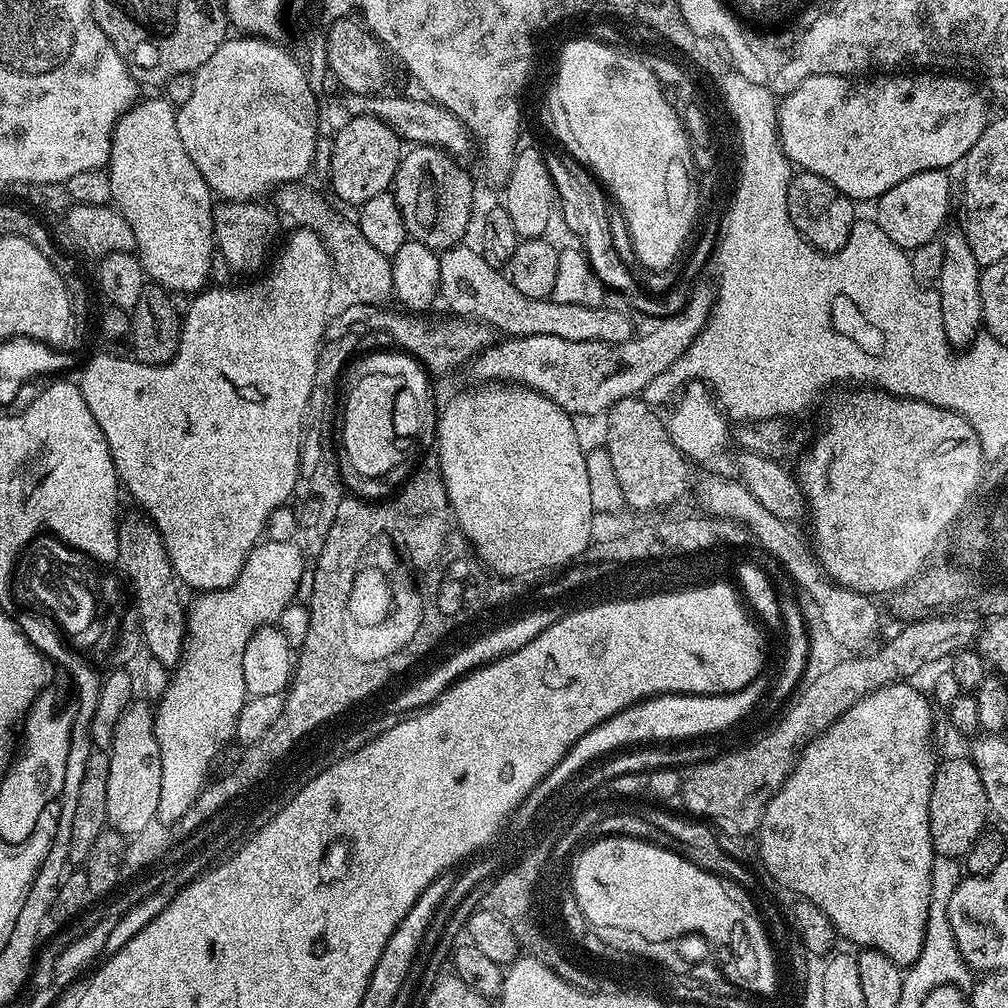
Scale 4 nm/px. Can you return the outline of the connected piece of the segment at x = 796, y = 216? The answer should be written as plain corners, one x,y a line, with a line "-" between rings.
803,170
793,175
786,203
790,222
794,222
801,238
807,244
813,244
819,252
837,252
846,242
846,238
850,238
850,230
858,219
856,208
852,199
839,192
830,182
826,182
826,178

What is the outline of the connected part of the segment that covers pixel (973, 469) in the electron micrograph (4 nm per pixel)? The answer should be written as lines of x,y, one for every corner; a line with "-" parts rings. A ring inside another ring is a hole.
860,386
855,390
841,392
844,393
829,406
828,413
824,416
824,429
821,430
820,437
813,442
808,453
804,452
799,457
800,465
794,468
794,475
810,509
810,516
812,512
810,544
820,565
824,567
824,573
842,588
874,594
877,588
892,588
892,584
904,584
904,580
908,580
908,576
912,576
912,572
920,568
920,560
928,556
928,548
932,548
932,540
940,536
940,528
944,528
944,524
948,524
948,520
956,516
956,508
964,504
964,496
970,498
979,486
980,477
984,473
983,450
974,426
970,426
970,422
966,422
966,418
962,418
957,412
921,400
912,400
908,396
896,396
893,392
885,392
875,386
-
912,532
932,532
932,536
912,536

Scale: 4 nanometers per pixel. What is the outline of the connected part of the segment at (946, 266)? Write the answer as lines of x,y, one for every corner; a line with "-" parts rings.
945,231
942,236
945,257
942,261
938,291
940,293
940,309
942,310
942,326
946,330
949,344
964,350
972,340
976,331
981,331
984,315
982,314
982,298
980,297
980,273
982,266
974,258
974,250
970,250
970,242
966,242
963,231

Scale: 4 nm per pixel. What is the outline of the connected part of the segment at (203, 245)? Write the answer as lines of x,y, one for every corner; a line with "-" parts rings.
144,100
132,105
132,109
116,123
112,132
112,153
106,165
112,191
112,204
130,222
134,230
136,252
145,273
161,288
173,294
195,294
209,283
214,260
214,193
198,174
198,166
190,162
182,138
178,138
176,109
169,100

